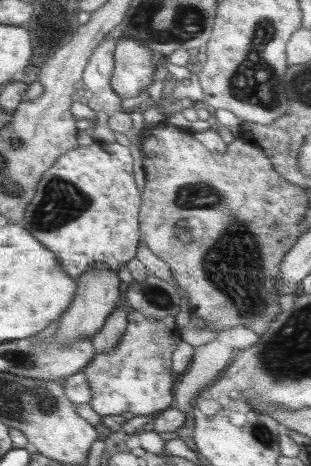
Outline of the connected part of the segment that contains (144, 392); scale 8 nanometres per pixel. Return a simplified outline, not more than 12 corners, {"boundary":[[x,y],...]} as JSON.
{"boundary":[[130,309],[82,370],[101,417],[173,404],[175,318]]}

